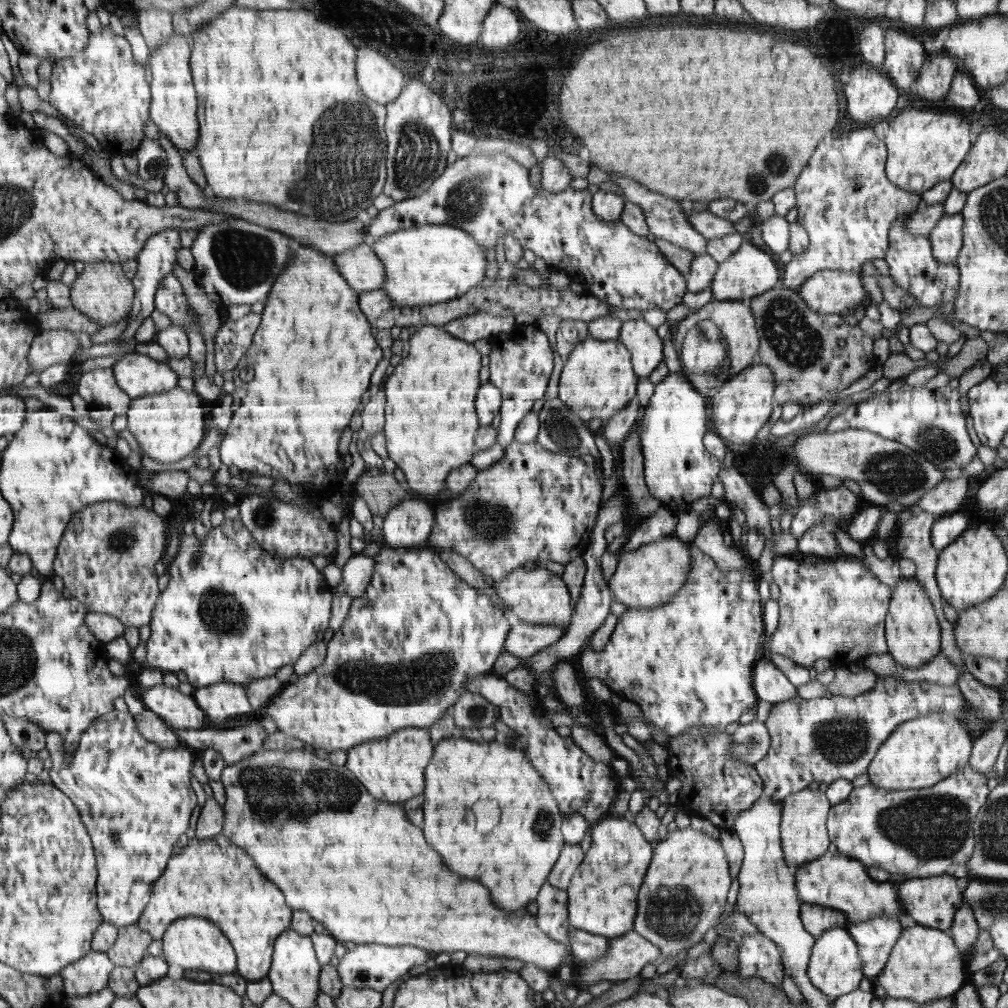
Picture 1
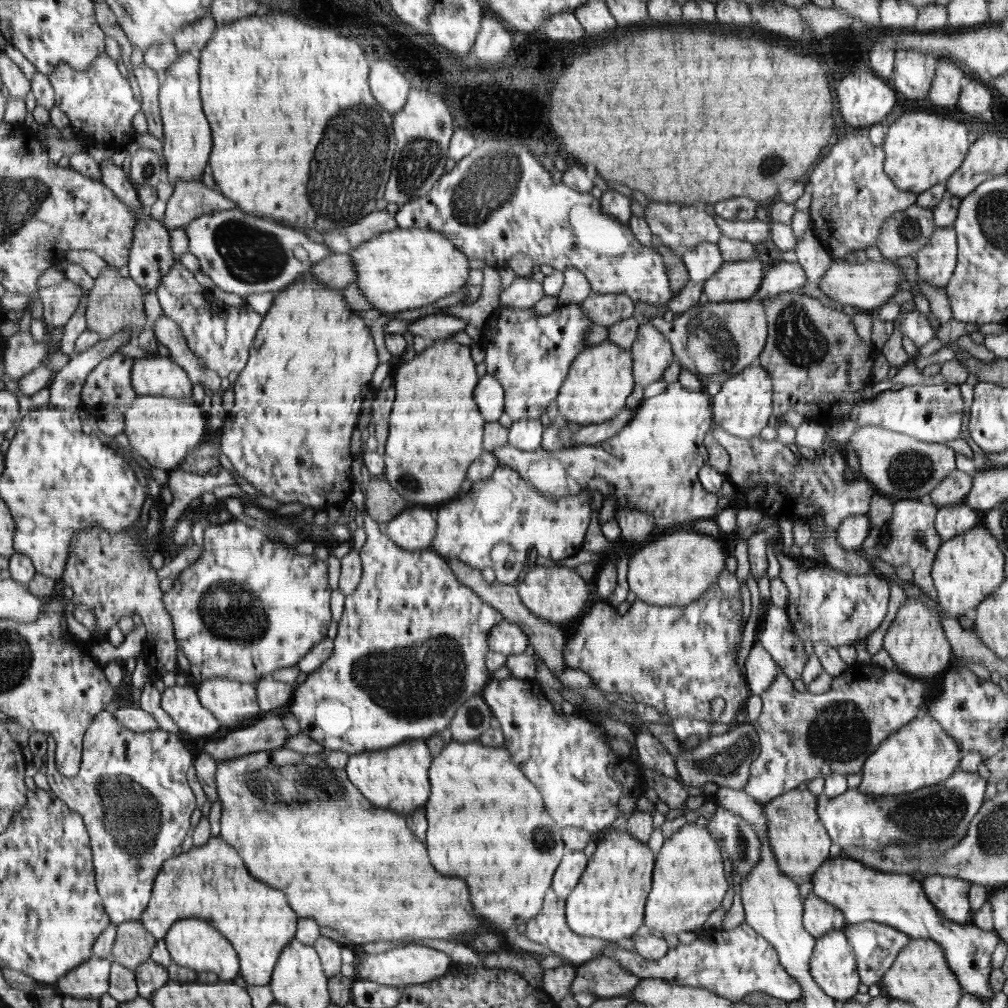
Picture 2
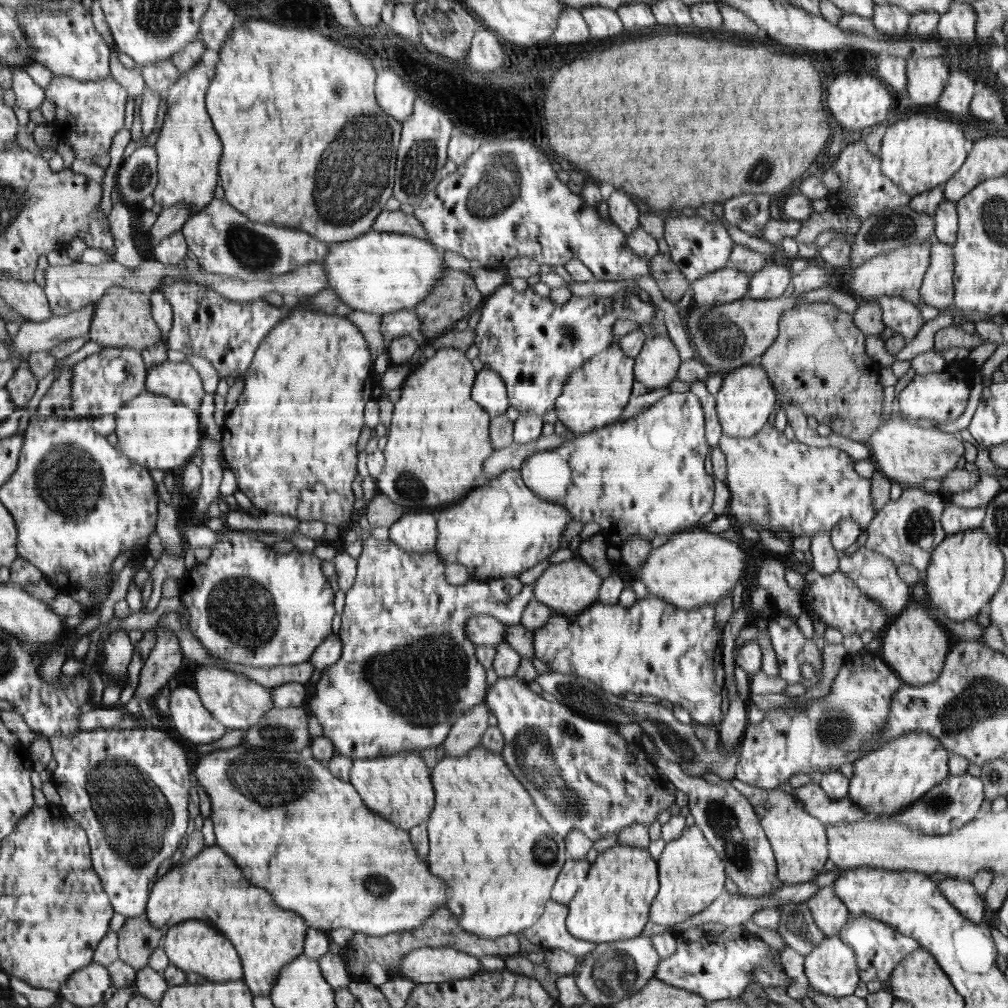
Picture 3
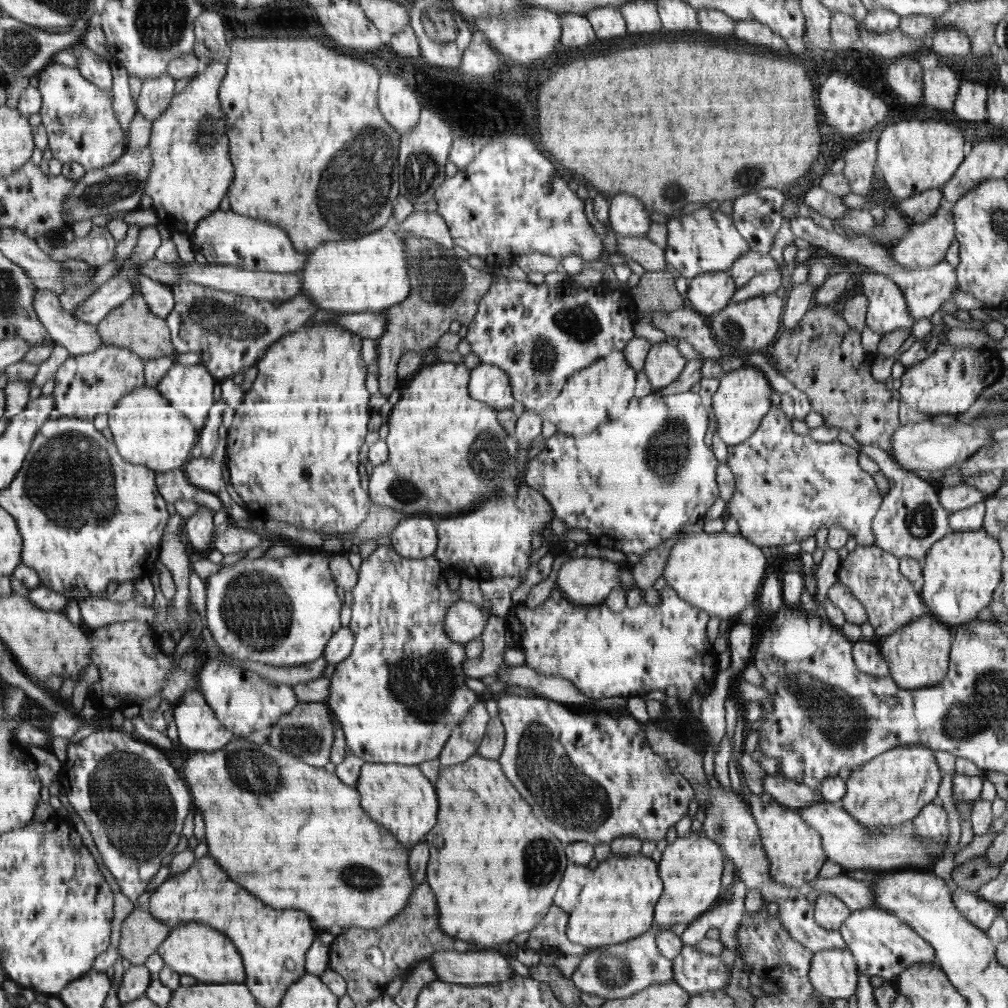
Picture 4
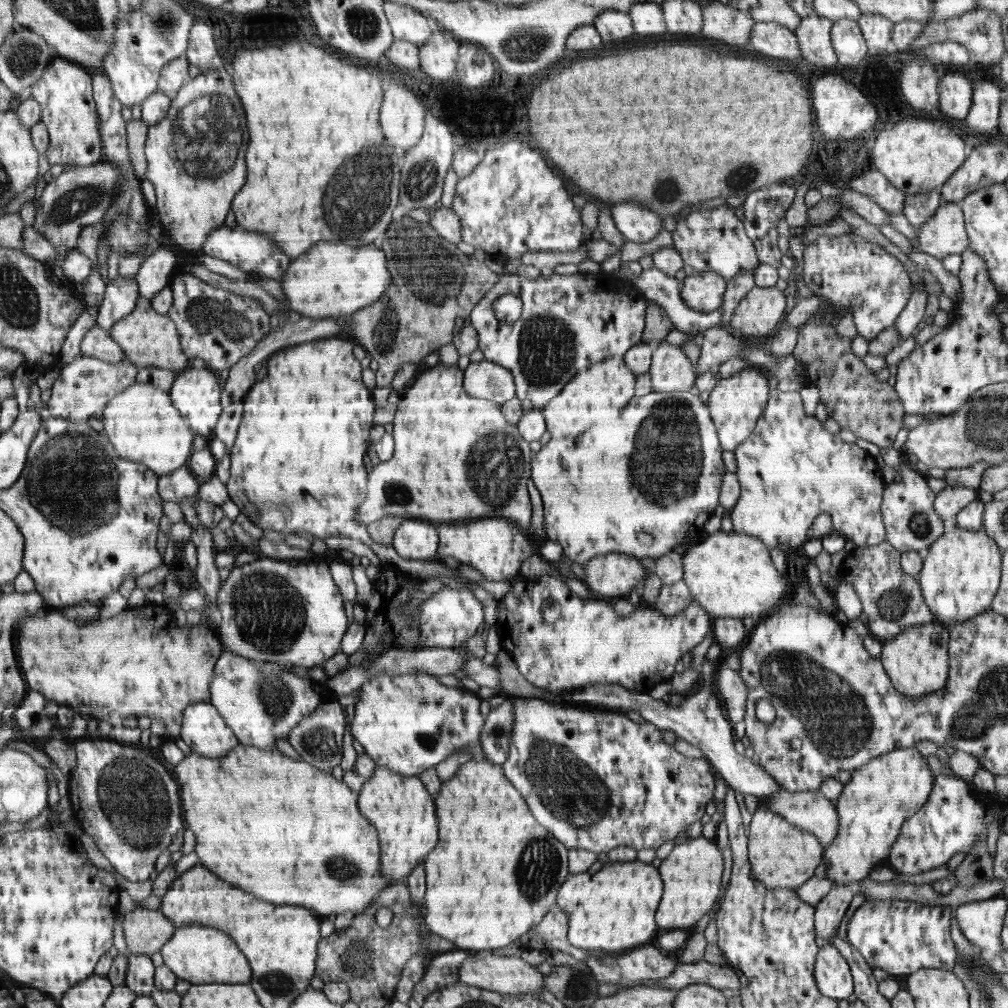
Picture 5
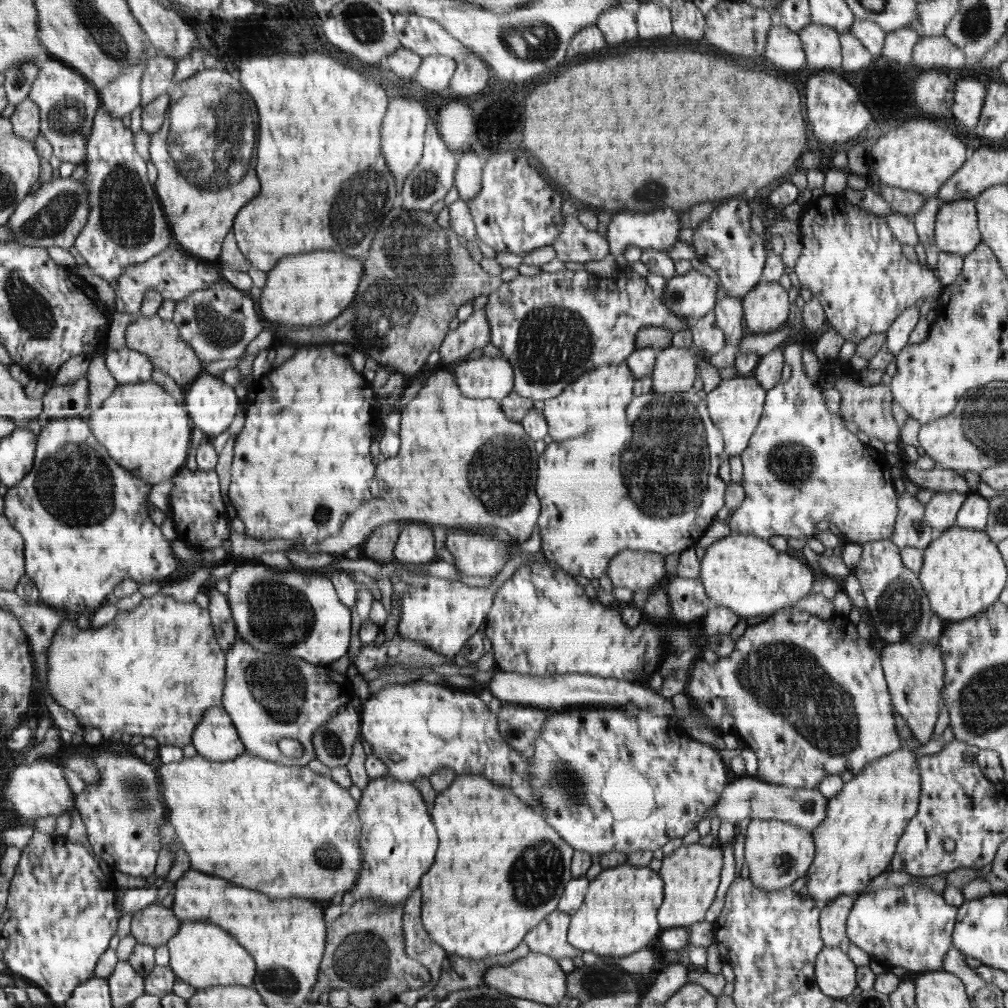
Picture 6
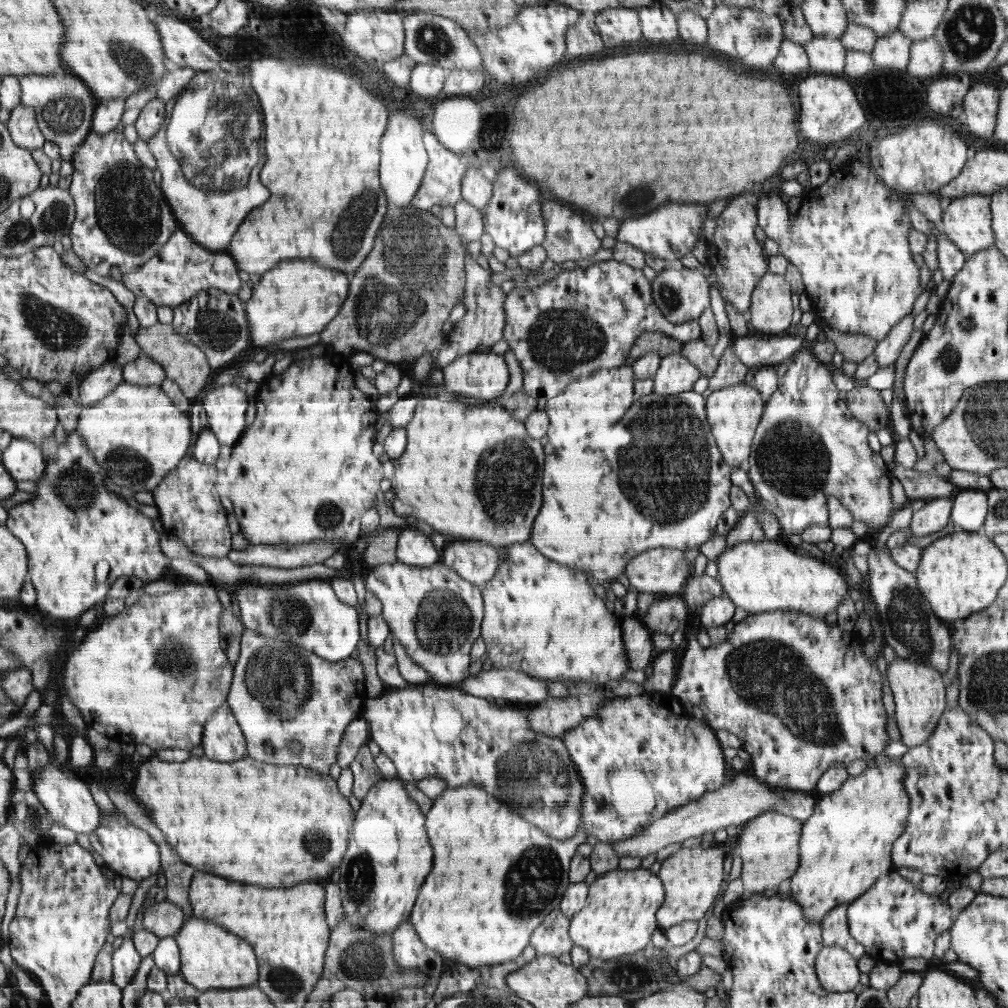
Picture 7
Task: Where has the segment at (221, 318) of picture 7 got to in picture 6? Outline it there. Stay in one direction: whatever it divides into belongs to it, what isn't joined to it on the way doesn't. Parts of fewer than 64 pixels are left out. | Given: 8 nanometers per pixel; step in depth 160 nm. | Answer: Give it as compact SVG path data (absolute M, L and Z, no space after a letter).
M218 281L212 286L194 291L186 298L175 302L175 311L173 314L174 324L180 329L180 336L189 342L202 360L216 362L216 360L234 360L246 352L246 346L262 332L264 322L260 320L254 302L242 294L242 290L231 285L228 281Z

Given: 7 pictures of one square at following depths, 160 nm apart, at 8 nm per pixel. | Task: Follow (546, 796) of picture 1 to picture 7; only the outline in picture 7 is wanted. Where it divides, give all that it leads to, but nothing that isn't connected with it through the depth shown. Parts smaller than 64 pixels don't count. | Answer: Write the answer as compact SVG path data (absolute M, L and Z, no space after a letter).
M474 785L446 788L433 800L425 825L434 846L434 872L426 880L426 888L422 888L422 896L418 896L418 908L414 908L411 923L430 948L469 967L502 964L522 954L530 945L532 932L552 910L560 908L570 884L570 860L576 848L589 841L589 834L581 826L572 838L555 839L533 822L522 820L498 797Z

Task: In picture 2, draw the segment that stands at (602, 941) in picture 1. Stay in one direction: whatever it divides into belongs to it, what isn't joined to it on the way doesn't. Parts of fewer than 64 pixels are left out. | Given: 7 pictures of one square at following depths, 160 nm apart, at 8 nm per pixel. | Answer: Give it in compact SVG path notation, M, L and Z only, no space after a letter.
M746 922L729 931L721 929L717 937L708 940L680 943L657 961L646 960L637 952L628 951L616 943L608 943L601 954L613 956L623 968L640 979L656 977L675 985L707 988L733 1003L742 1001L754 991L762 991L787 1002L801 998L800 985L781 966L776 949Z

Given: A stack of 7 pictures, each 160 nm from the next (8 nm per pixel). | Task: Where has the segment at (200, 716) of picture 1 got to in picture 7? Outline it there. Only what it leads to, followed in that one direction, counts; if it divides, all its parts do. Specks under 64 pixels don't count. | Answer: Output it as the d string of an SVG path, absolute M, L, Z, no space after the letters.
M227 703L218 707L216 714L205 724L202 748L210 760L232 762L248 756L245 733Z

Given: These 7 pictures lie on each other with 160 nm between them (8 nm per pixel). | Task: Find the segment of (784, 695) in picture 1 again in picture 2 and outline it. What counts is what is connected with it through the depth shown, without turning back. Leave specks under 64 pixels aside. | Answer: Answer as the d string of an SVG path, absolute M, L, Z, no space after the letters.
M760 644L753 646L745 661L745 679L751 694L761 695L776 679L777 664L771 654Z

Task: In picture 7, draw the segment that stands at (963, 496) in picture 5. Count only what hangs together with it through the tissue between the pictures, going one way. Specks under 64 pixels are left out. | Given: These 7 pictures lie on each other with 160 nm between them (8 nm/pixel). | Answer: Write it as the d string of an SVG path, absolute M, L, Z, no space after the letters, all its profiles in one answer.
M940 497L925 502L920 510L913 512L911 523L912 536L922 538L944 530L951 518L953 499Z

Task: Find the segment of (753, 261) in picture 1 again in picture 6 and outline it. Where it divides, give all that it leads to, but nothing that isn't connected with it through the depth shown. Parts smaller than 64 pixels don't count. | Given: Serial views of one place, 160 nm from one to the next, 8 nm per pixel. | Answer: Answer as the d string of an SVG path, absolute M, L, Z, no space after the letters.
M695 269L684 275L676 274L667 279L662 304L673 315L695 322L715 308L716 282L716 278Z

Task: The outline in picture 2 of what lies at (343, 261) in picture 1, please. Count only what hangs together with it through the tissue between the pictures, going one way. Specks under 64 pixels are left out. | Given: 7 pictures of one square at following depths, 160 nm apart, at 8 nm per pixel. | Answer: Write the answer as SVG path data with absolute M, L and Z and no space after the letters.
M333 253L312 266L308 275L331 289L340 290L357 282L356 267L348 253Z

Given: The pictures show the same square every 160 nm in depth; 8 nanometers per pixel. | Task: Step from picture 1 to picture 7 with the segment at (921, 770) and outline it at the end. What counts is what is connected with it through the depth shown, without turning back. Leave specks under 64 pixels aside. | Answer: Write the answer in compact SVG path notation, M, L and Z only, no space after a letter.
M880 753L857 776L849 776L842 786L819 799L814 815L803 824L799 840L800 864L790 878L791 896L802 905L803 916L811 923L820 923L824 915L839 904L850 904L862 896L882 875L893 869L891 857L894 841L905 831L910 815L910 797L907 795L905 768L901 760L892 760Z

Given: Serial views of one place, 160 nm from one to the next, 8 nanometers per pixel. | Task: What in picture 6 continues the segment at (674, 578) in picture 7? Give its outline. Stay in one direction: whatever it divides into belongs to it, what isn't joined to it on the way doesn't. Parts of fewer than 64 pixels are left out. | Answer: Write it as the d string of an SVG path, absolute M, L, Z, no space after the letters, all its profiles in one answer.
M649 551L620 552L610 560L608 578L616 588L637 591L672 579L665 569L666 557Z

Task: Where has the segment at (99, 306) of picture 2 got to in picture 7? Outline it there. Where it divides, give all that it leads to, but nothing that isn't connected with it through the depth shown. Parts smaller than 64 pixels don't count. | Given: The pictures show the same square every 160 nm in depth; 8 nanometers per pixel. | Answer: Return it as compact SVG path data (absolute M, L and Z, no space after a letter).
M157 322L149 327L138 327L135 342L141 348L142 354L146 354L163 366L165 376L174 381L189 399L196 398L208 384L212 368L208 366L206 352L178 334L171 324Z

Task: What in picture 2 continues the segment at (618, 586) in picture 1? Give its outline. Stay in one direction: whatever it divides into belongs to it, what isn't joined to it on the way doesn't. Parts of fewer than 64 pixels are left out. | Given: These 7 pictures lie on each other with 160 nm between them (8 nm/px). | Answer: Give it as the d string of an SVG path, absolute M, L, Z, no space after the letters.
M671 531L668 535L653 538L651 544L642 548L636 556L629 558L627 570L627 583L629 589L636 595L636 600L654 606L686 606L698 600L704 591L707 591L720 578L726 568L728 548L721 538L713 538L707 533L695 532L693 534L676 533Z

